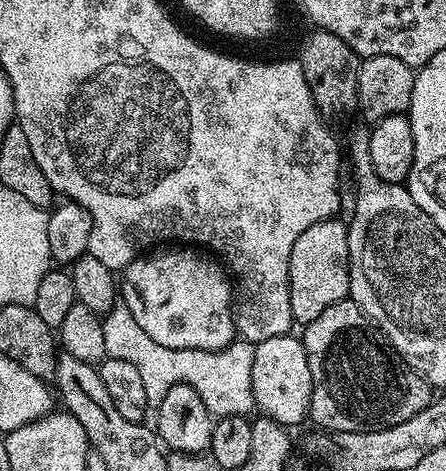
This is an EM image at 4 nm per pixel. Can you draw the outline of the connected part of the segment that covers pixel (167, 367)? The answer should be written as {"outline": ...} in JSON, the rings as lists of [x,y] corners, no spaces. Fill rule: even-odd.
{"outline":[[[116,305],[106,312],[104,325],[104,349],[107,356],[120,361],[128,361],[140,372],[144,381],[144,389],[151,405],[158,404],[177,383],[187,383],[204,401],[211,416],[245,415],[255,410],[254,394],[252,393],[252,357],[255,344],[235,341],[219,351],[204,349],[168,349],[160,345],[160,341],[152,341],[144,329],[136,322],[136,317],[128,313],[128,309]]]}

